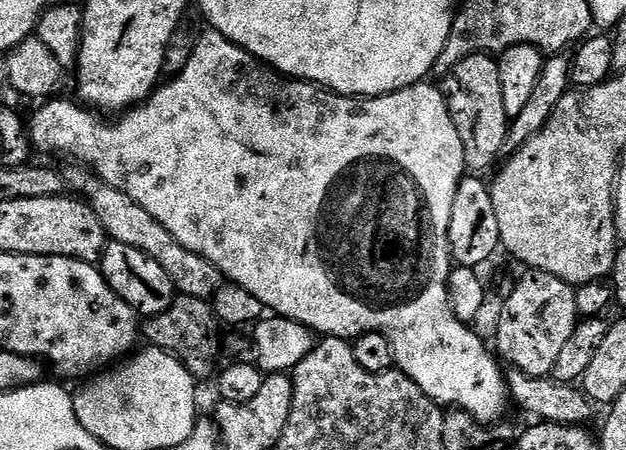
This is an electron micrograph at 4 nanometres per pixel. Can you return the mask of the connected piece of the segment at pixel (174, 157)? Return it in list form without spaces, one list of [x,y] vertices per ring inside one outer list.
[[[212,29],[200,33],[199,42],[183,71],[167,81],[156,88],[146,102],[120,113],[116,122],[103,122],[102,113],[78,101],[66,102],[59,97],[44,101],[40,105],[43,107],[29,118],[32,147],[36,151],[51,149],[59,154],[68,154],[71,160],[82,164],[105,184],[126,192],[134,202],[141,204],[141,208],[145,208],[145,212],[149,212],[149,216],[165,224],[165,228],[169,228],[169,232],[173,232],[175,239],[185,244],[189,252],[197,252],[197,256],[205,256],[205,260],[213,263],[228,283],[245,288],[245,292],[253,292],[253,296],[257,296],[272,315],[300,322],[319,336],[354,340],[369,332],[383,334],[395,353],[395,366],[415,381],[425,396],[438,402],[440,407],[464,410],[479,422],[498,423],[502,419],[499,417],[509,407],[504,367],[494,353],[491,355],[487,351],[486,344],[471,331],[472,327],[455,315],[449,296],[447,281],[453,269],[449,216],[453,216],[453,196],[457,196],[457,188],[465,177],[467,161],[465,144],[461,144],[457,124],[453,124],[453,116],[449,116],[447,96],[442,89],[438,85],[430,86],[430,81],[424,80],[376,98],[337,94],[314,82],[301,82],[260,64],[248,50],[243,50],[224,34]]]

